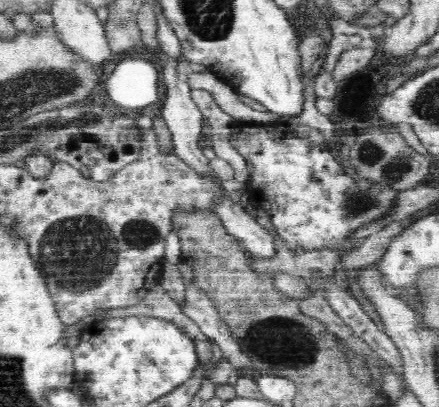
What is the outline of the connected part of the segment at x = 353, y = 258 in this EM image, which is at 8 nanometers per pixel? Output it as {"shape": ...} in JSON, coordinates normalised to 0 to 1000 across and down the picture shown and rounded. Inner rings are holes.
{"shape":[[[932,533],[911,538],[911,543],[882,550],[863,572],[838,577],[818,609],[781,627],[772,651],[788,663],[838,654],[859,658],[866,634],[884,617],[891,592],[907,582],[920,563],[929,563],[938,545]]]}

